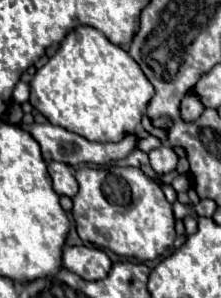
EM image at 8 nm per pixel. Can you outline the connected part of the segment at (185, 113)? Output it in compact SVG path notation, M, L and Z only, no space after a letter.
M187 95L187 97L183 97L181 107L179 107L179 111L181 111L181 119L183 119L185 123L193 123L193 121L197 121L197 119L201 117L203 109L205 109L205 107L201 105L199 97L195 97L195 95Z

